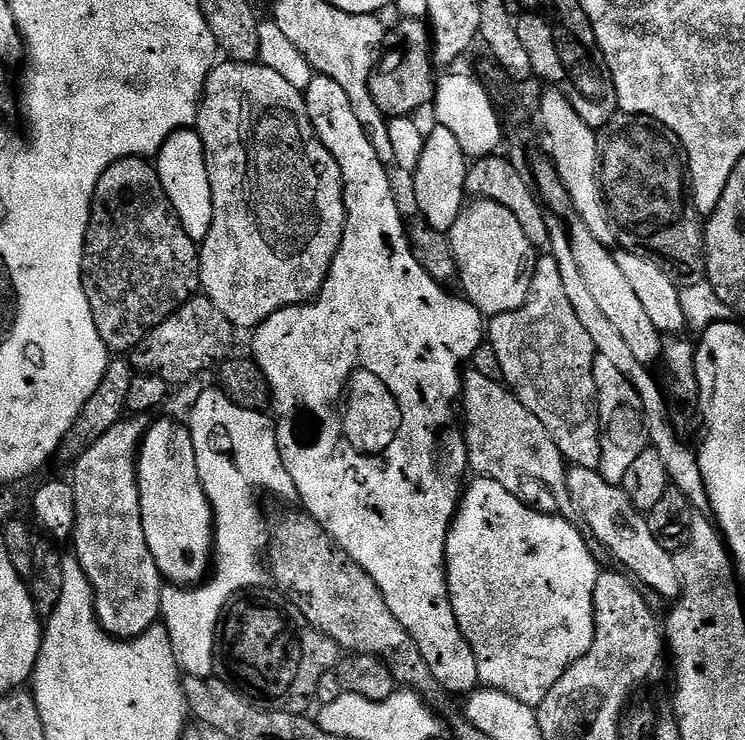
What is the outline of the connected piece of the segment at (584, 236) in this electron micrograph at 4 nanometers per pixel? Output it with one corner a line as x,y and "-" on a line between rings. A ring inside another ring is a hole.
576,222
574,224
570,228
572,249
583,280
586,281
593,298
598,301
602,314
606,314
606,319
617,328
618,334
622,334
626,346
630,346
634,358
638,358
638,362
642,362
646,366
652,366
652,363
655,360
657,363
662,356
662,334
656,329
654,322
650,322
642,301
634,294
630,282
623,276
613,249
598,242
598,238
594,238
594,234
590,234
590,230
584,223

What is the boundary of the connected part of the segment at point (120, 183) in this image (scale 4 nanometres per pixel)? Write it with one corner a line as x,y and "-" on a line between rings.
127,156
114,162
104,171
102,178
98,178
98,186
94,190
92,199
90,222
84,239
84,293
90,302
90,314
94,314
94,326
98,326
98,334
105,346
108,347
109,353
131,353
132,349
140,345
142,338
146,338
146,334
150,330
154,330
162,322
166,322
166,318
173,316
187,300
191,300
200,291
200,249
197,241
191,240
186,234
186,230
182,230
182,222
178,218
178,214
174,210
166,190
162,190
162,182
156,173
155,163
149,162
143,156

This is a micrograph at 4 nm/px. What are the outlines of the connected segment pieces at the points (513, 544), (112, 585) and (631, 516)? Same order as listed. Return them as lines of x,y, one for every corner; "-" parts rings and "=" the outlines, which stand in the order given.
483,478
473,479
473,484
469,483
463,489
460,503
456,510
456,516
452,519
452,525
448,527
448,537
446,538
446,554
444,555
444,569
448,575
448,593
450,594
450,606
454,610
454,618
458,618
458,626
470,642
474,650
474,662
478,662
478,678
484,688
492,688
496,692
510,694
510,698
518,698
531,708
539,708
542,698
554,690
554,682
566,674
566,670
594,642
594,586
598,582
602,571
601,565
596,565
596,560
592,557
592,552
588,549
588,544
584,541
585,533
575,528
563,515
547,516
544,512
535,512
532,508
527,508
518,497
511,491
509,485
499,484
497,480
486,480
=
124,418
107,430
92,446
74,461
70,483
74,490
74,510
76,528
72,531
71,543
76,543
74,555
82,566
86,578
92,583
96,594
96,616
109,636
117,640
133,640
146,630
150,630
161,619
164,607
166,581
160,575
158,562
146,546
146,530
142,526
142,506
140,505
140,483
136,477
138,449
149,421
144,418
=
572,466
567,469
566,475
568,493
578,505
578,512
580,508
581,514
584,515
589,528
587,531
589,533
592,531
596,535
597,542
621,564
617,565
627,575
639,581
649,593
657,592
658,595
665,596
668,602
679,600
684,590
684,583
678,574
676,557
669,549
660,545
654,534
650,534
645,513
638,511
634,502
630,502
623,487
606,482
606,478
602,478
595,468

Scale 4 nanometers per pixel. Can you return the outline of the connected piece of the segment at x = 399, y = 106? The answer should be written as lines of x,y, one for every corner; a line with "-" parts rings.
404,18
399,22
401,24
393,32
391,29
387,33
386,47
370,78
370,94
374,98
374,106
378,106
378,110
382,110
389,118
412,116
419,108
427,104
429,107
433,103
438,83
437,73
432,73
434,61
429,25
420,18

